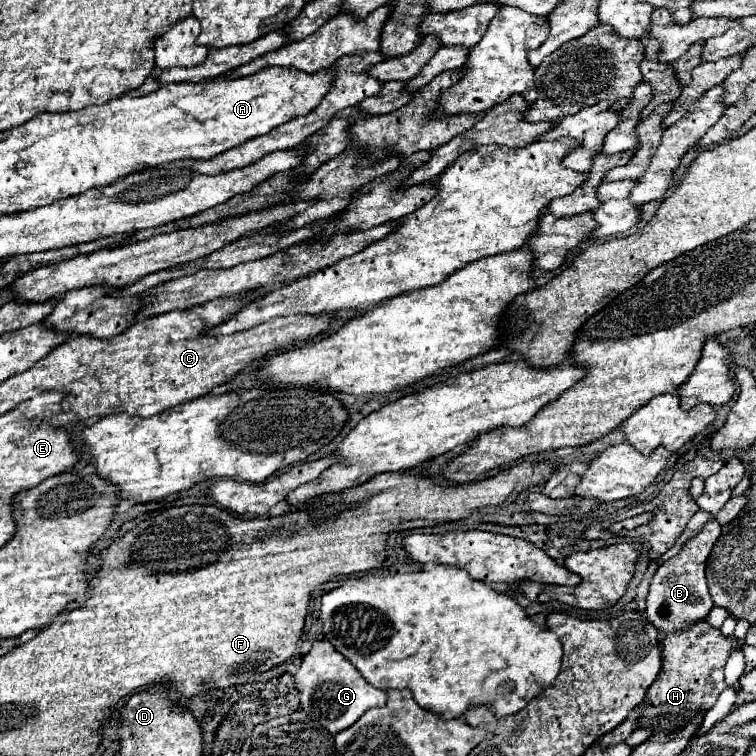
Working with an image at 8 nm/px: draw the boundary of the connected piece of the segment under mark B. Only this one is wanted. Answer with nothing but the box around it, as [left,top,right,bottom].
[645,519,721,637]

